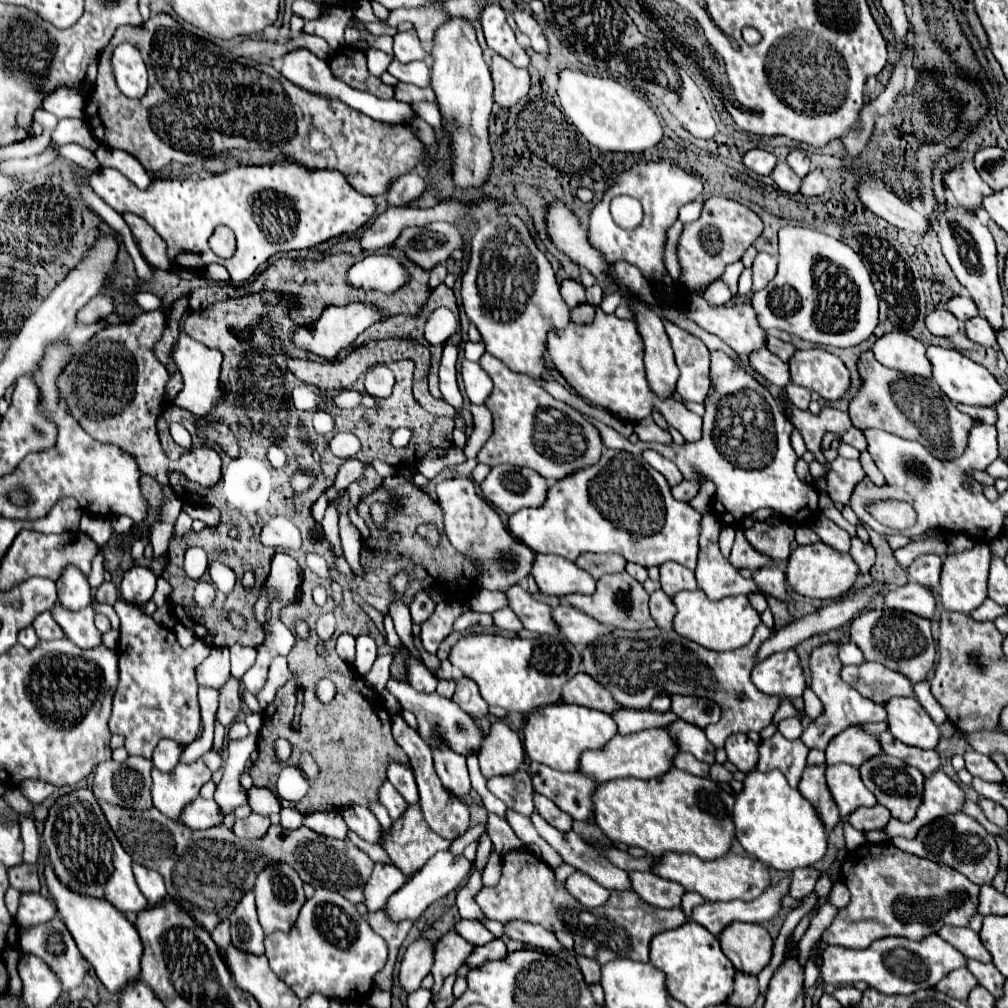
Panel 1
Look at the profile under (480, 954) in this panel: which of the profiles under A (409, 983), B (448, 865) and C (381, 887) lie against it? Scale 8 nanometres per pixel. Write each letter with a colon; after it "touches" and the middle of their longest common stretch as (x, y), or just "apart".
A: apart
B: apart
C: apart

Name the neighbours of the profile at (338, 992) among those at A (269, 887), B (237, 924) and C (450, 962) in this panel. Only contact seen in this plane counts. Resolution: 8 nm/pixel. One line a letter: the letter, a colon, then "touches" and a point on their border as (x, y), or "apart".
A: touches (293, 924)
B: touches (263, 944)
C: apart

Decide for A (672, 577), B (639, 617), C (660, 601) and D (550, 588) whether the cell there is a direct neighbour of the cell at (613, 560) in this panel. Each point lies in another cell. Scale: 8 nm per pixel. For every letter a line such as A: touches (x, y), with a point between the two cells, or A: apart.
A: apart
B: touches (610, 574)
C: apart
D: touches (585, 570)

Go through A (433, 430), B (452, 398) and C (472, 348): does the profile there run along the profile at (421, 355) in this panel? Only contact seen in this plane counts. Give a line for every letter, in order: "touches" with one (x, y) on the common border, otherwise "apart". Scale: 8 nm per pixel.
A: touches (412, 389)
B: touches (451, 405)
C: apart

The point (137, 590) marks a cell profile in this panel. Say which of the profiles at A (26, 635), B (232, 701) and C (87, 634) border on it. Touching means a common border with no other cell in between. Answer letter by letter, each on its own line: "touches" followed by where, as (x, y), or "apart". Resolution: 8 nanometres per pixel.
A: apart
B: apart
C: apart

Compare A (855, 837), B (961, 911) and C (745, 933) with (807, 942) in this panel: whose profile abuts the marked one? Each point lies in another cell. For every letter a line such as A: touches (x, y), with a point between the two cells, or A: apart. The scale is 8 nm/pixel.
A: apart
B: touches (829, 924)
C: apart

